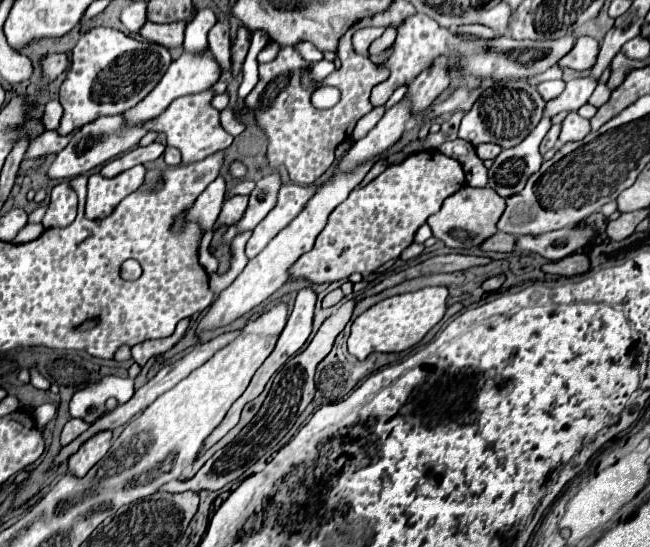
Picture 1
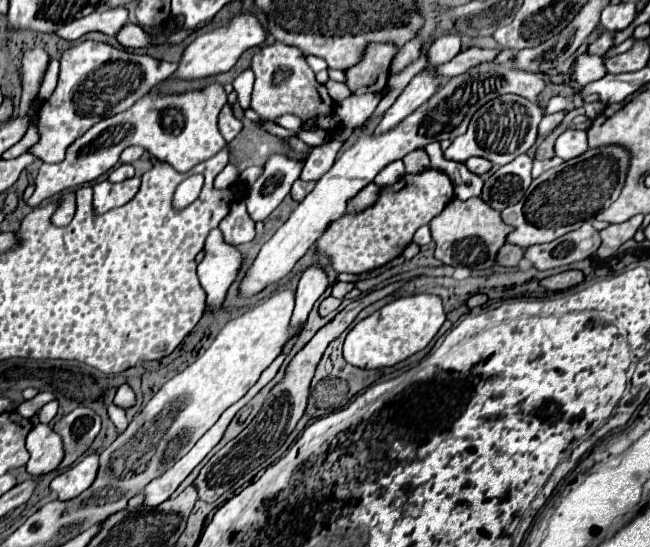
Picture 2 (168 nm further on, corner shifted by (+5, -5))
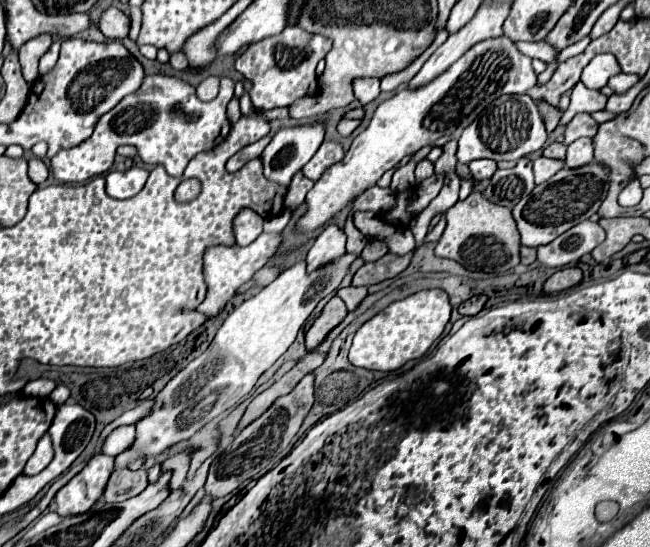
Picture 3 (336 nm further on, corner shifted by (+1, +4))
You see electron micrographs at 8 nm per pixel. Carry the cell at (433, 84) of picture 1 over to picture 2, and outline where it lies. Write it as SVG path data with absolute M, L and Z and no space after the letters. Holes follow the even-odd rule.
M449 33L439 37L427 49L427 73L435 73L435 69L443 63L449 63L461 51L461 37L457 33Z

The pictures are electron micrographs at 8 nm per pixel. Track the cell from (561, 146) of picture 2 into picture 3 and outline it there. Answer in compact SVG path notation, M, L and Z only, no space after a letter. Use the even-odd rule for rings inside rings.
M579 138L567 148L565 166L567 168L581 168L583 164L591 164L593 160L593 142L587 138Z

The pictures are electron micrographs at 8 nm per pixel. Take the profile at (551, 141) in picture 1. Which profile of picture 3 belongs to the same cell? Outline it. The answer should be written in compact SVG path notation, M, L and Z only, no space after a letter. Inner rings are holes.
M553 142L553 144L549 144L549 146L545 146L545 150L543 150L543 156L547 156L547 158L557 158L557 160L563 160L565 158L565 146L563 144L559 144L559 142Z

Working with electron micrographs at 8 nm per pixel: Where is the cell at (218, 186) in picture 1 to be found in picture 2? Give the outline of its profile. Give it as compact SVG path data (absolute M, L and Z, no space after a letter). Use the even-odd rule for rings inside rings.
M227 165L217 177L215 177L215 189L227 189L235 179L237 179L239 175L237 175L237 169L235 169L235 165Z

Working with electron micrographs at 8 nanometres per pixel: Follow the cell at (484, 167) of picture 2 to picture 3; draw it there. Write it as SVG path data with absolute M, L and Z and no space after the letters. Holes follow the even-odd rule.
M475 160L469 164L469 170L471 170L471 176L473 180L481 182L481 180L487 180L495 174L497 170L497 164L493 160Z

